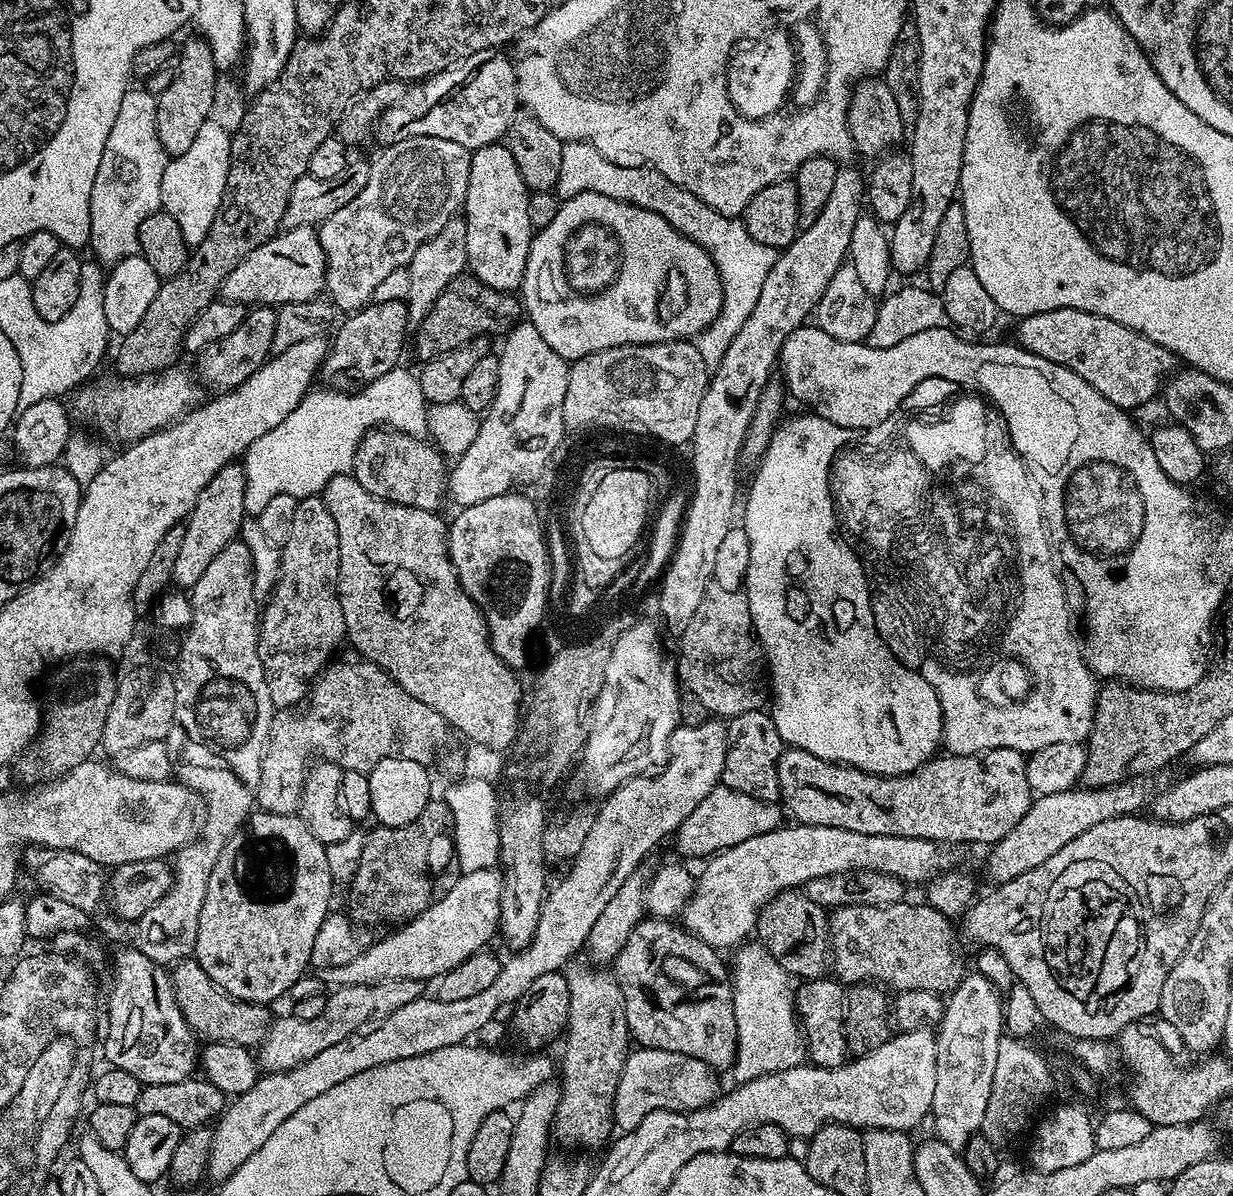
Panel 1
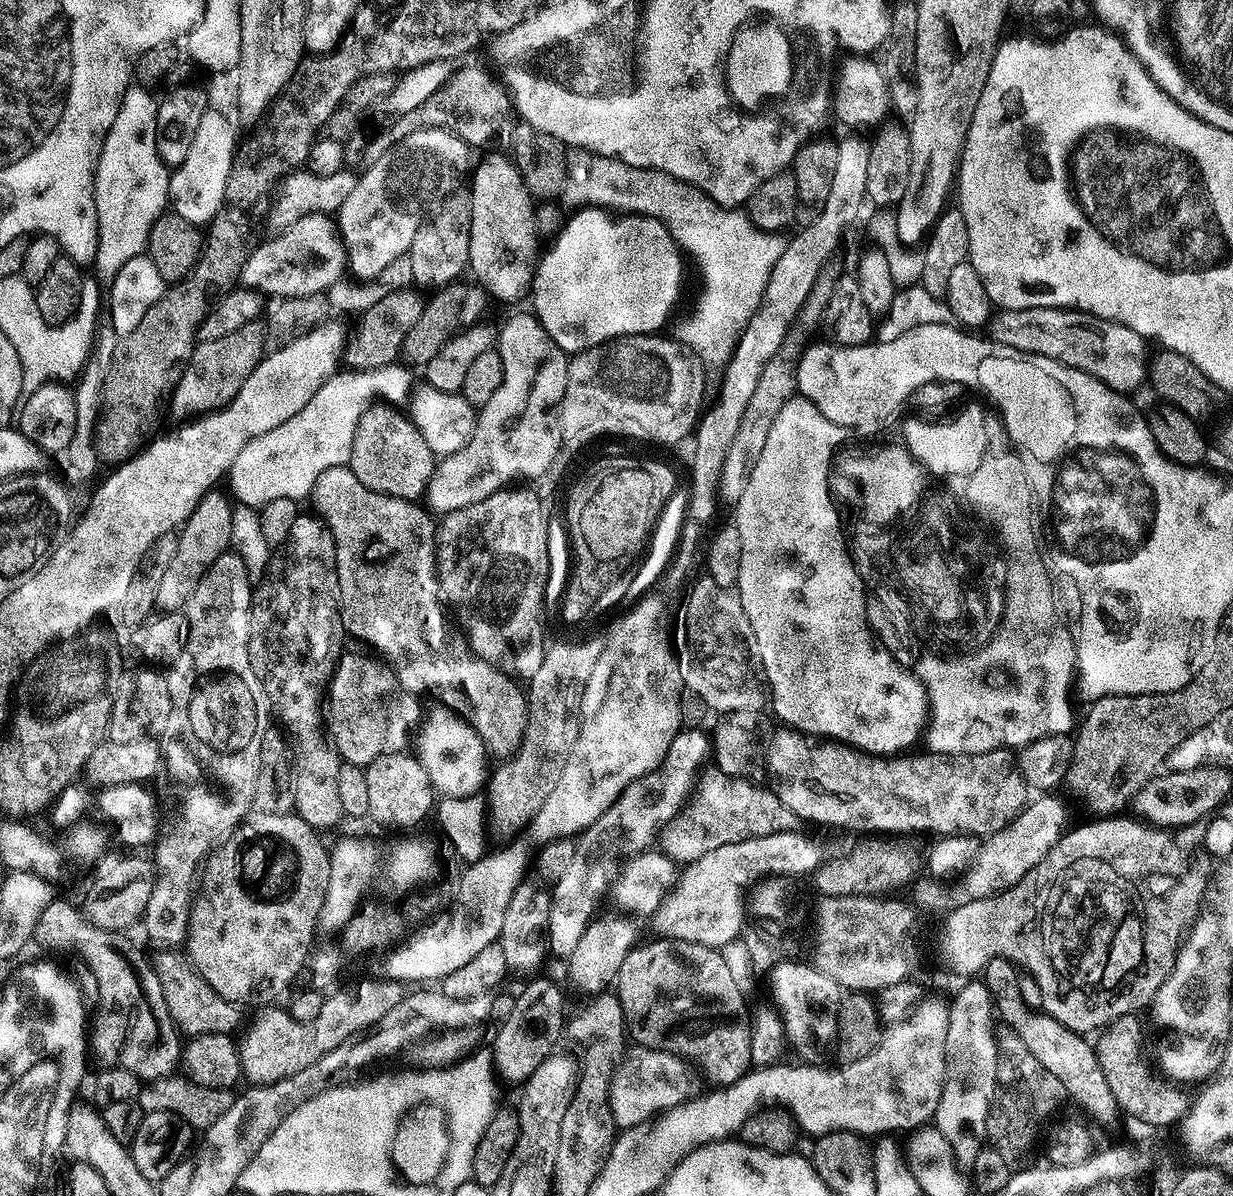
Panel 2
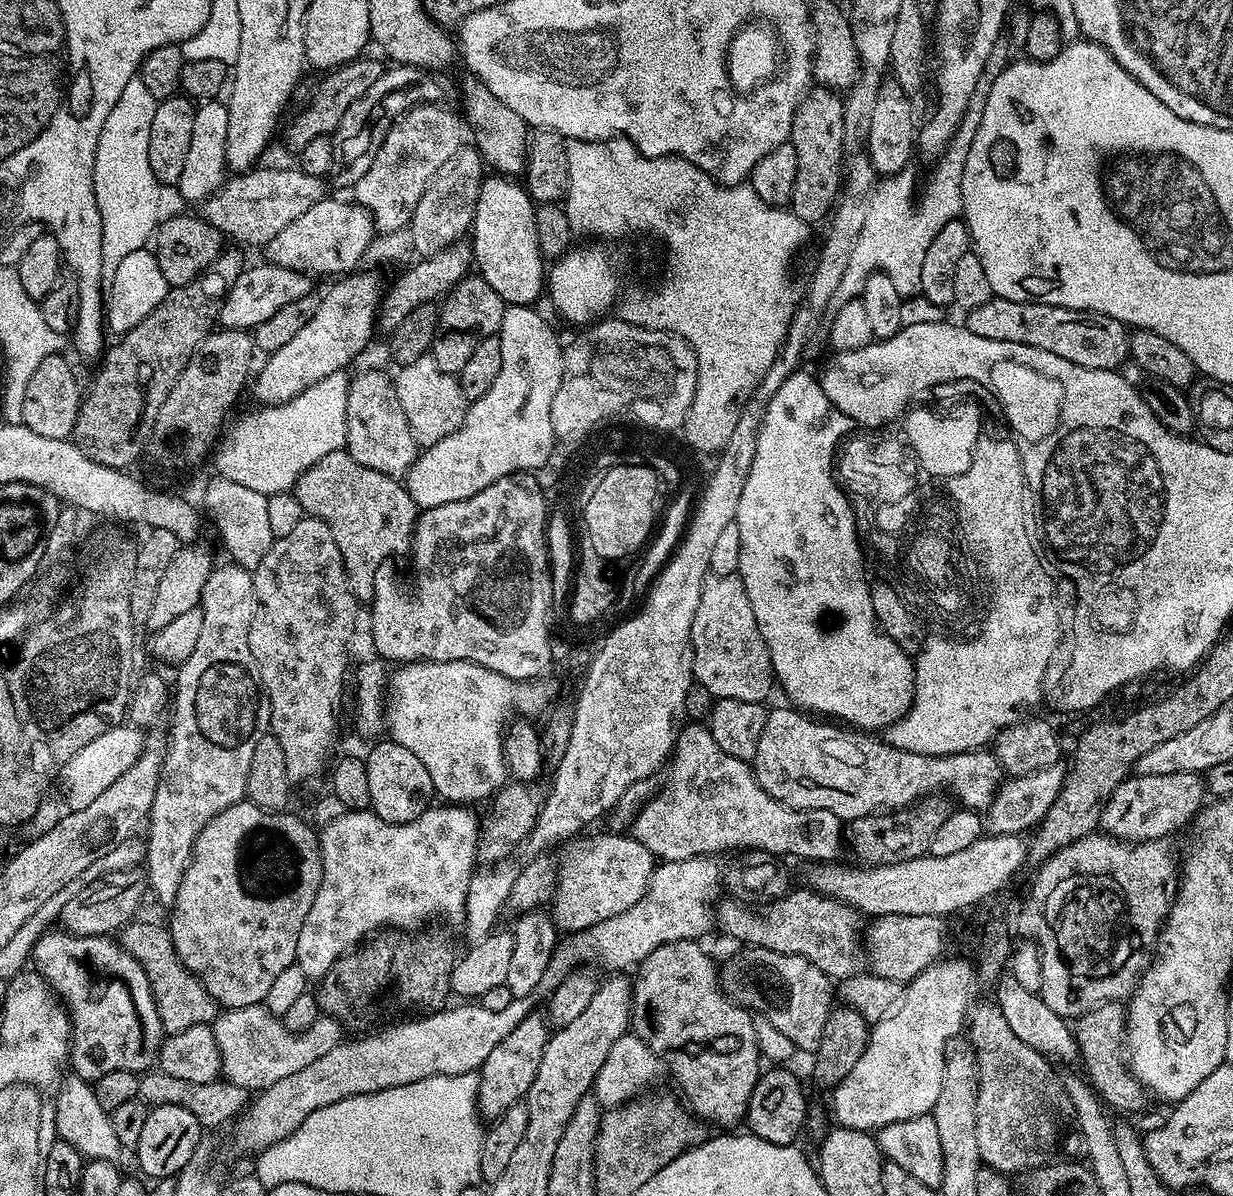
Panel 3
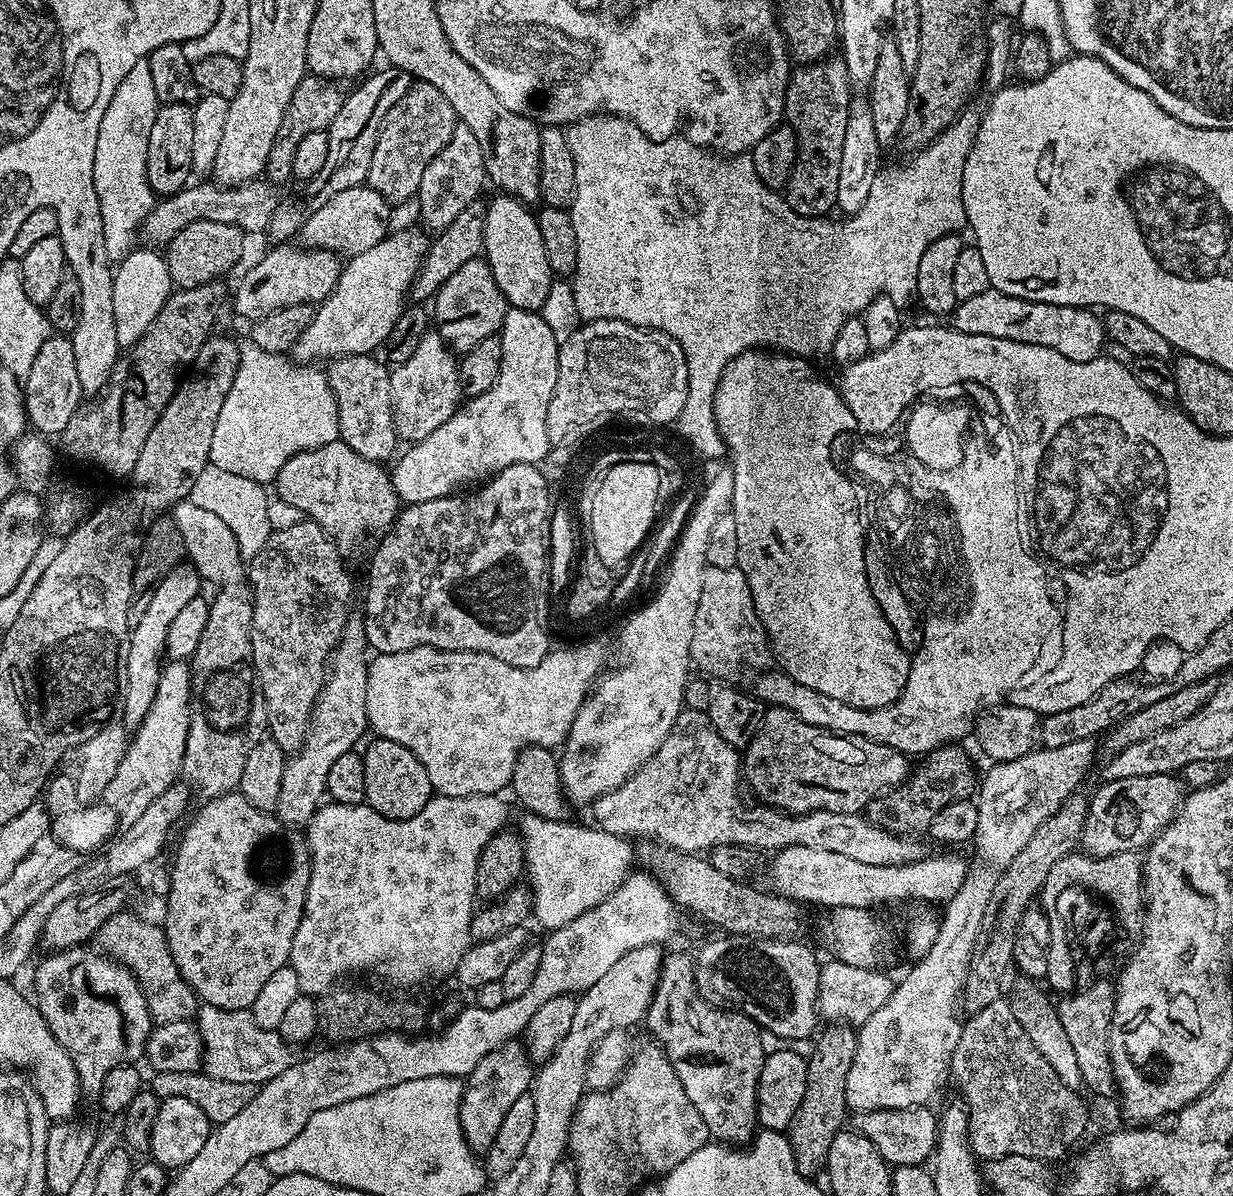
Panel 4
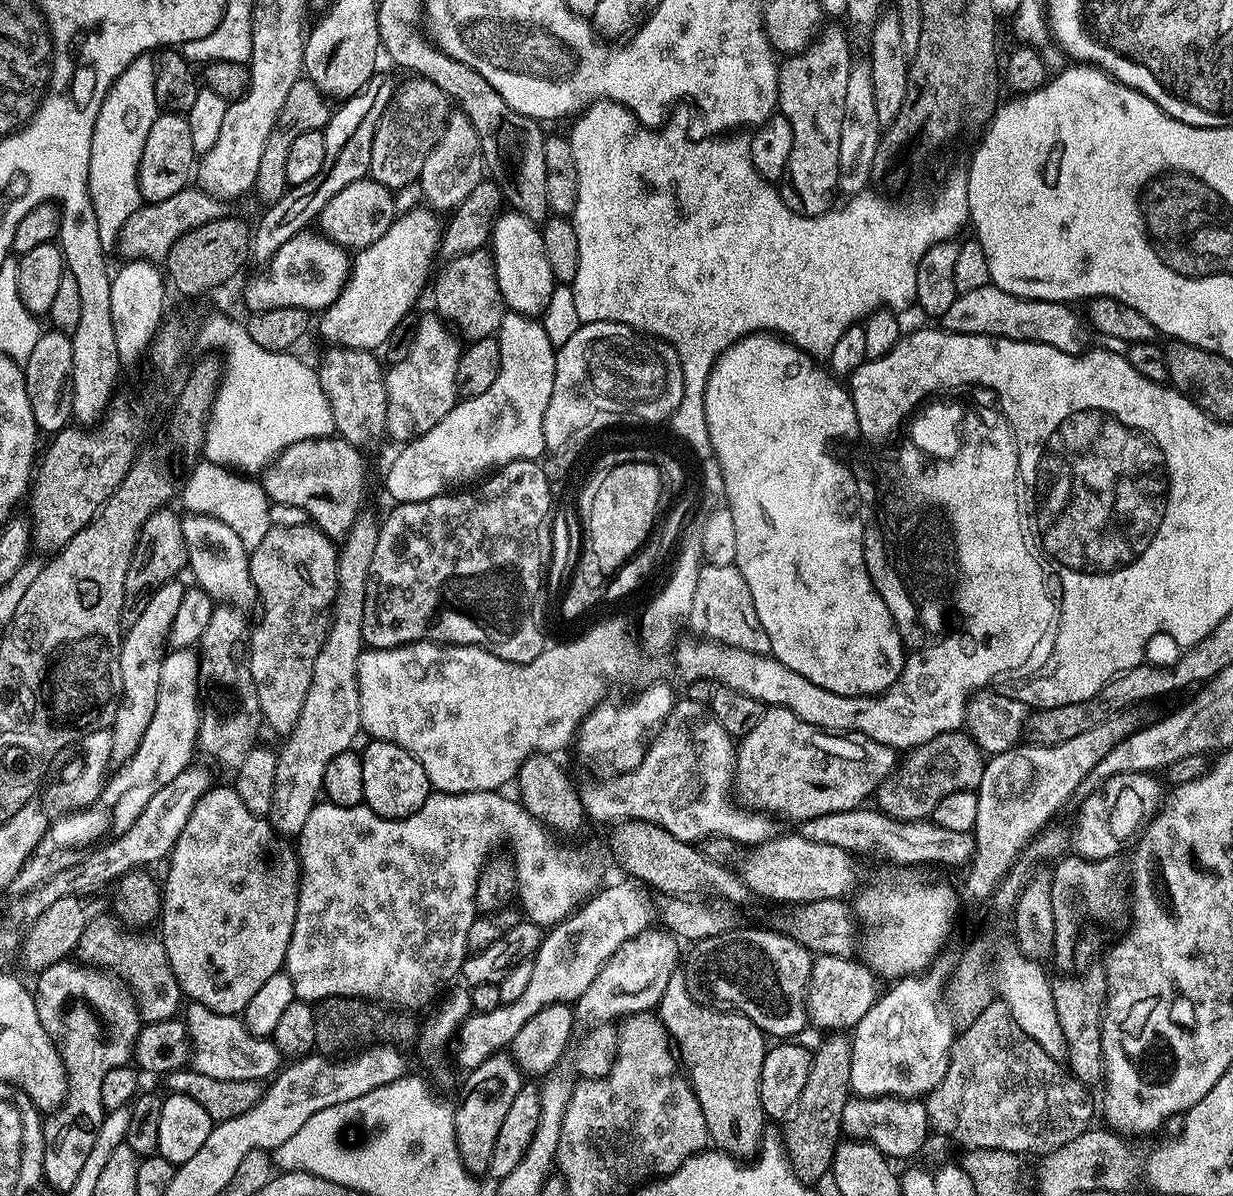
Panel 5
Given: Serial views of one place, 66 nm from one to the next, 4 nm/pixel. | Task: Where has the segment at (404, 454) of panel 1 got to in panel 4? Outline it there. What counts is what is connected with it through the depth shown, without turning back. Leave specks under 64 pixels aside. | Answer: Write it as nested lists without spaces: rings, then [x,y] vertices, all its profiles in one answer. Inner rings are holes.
[[[372,354],[338,356],[327,365],[326,371],[338,406],[339,439],[350,446],[354,454],[362,454],[362,458],[388,462],[398,452],[396,412],[392,409],[392,376],[388,373],[389,365],[376,358]]]

